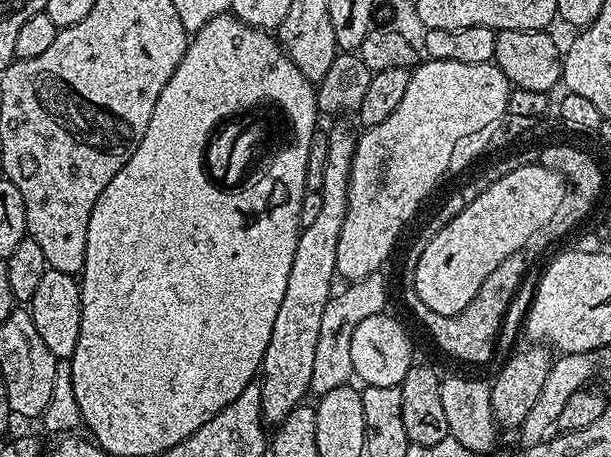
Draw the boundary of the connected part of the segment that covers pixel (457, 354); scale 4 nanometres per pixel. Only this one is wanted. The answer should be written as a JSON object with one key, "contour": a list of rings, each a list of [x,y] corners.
{"contour":[[[508,256],[489,274],[488,280],[480,284],[480,292],[472,296],[472,304],[458,314],[440,316],[440,312],[432,312],[424,300],[413,290],[407,289],[406,306],[422,321],[422,326],[434,337],[434,342],[450,358],[458,362],[486,362],[494,354],[494,337],[502,330],[502,321],[522,286],[522,281],[528,277],[528,271],[522,267],[522,258]]]}

